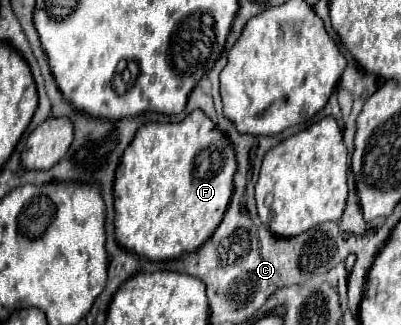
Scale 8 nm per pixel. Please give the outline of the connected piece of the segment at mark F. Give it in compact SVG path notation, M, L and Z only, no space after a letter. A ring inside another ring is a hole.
M201 109L189 113L179 123L145 123L141 127L141 131L137 131L133 143L129 143L129 147L125 149L125 153L121 157L121 163L117 167L117 175L115 175L113 193L115 193L115 237L117 237L117 241L127 251L133 251L133 253L137 253L141 257L147 257L149 261L177 259L183 253L197 251L213 235L213 231L219 227L219 223L221 223L221 219L223 219L223 215L227 211L227 205L229 205L231 195L233 195L233 177L235 177L235 173L237 173L237 159L235 159L233 143L215 127L215 123Z

